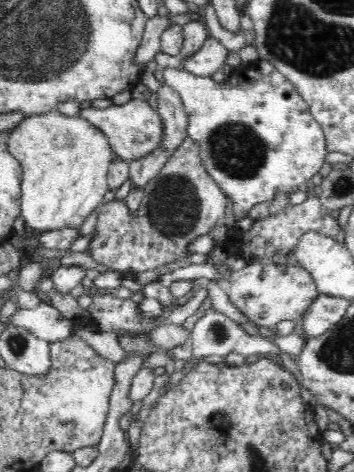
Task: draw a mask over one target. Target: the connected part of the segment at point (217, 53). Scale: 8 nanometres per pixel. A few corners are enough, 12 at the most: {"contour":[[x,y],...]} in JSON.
{"contour":[[208,33],[184,69],[210,76],[226,63],[228,52]]}

